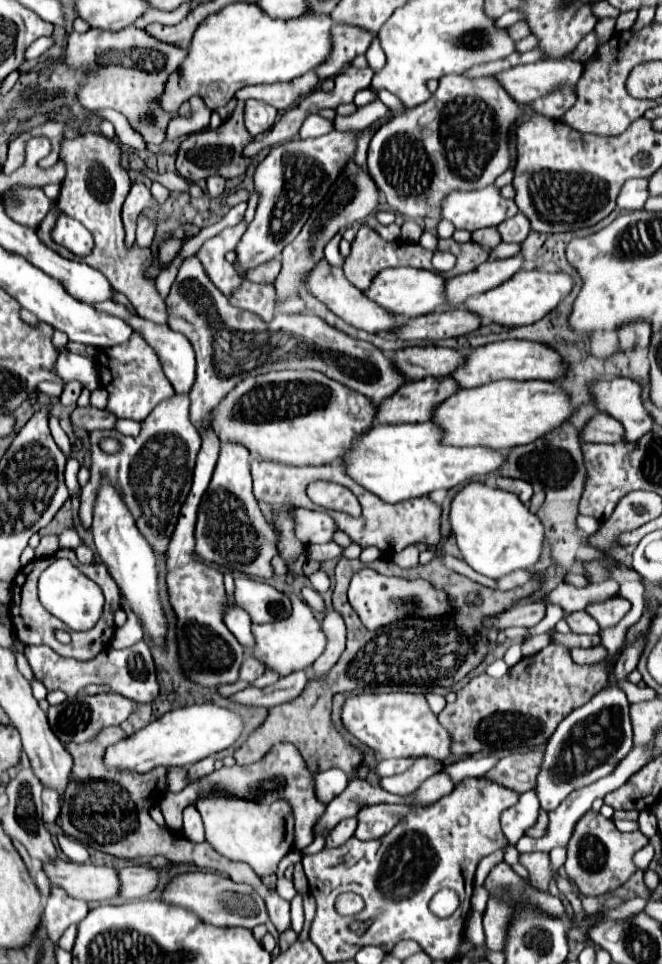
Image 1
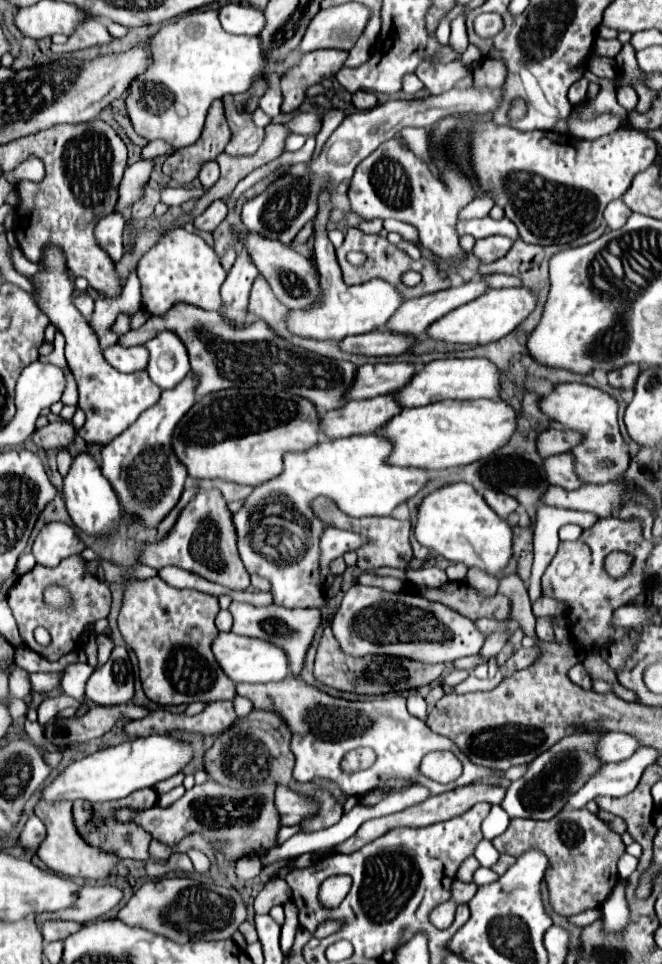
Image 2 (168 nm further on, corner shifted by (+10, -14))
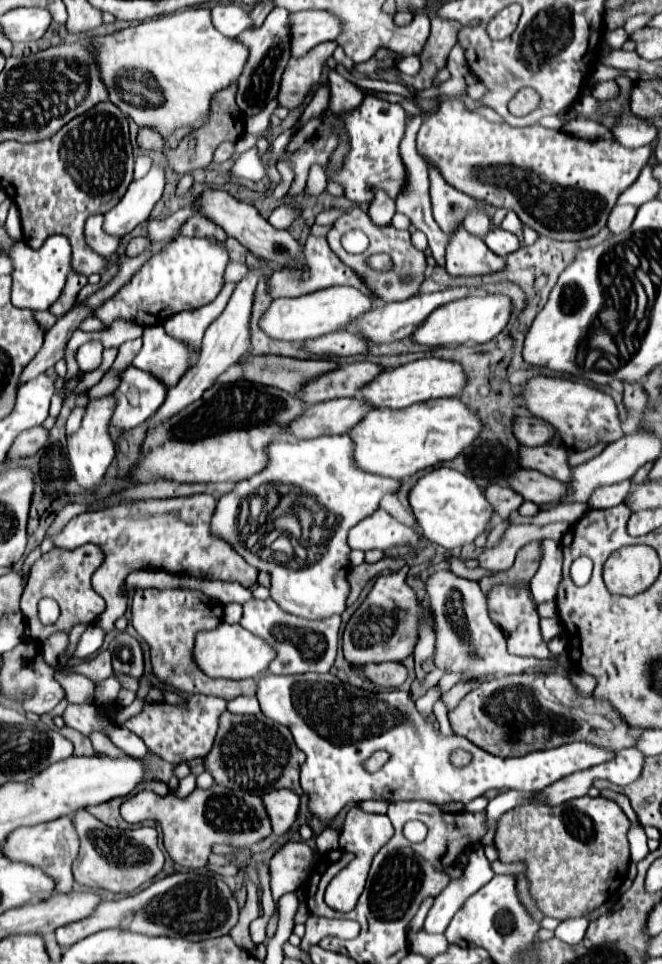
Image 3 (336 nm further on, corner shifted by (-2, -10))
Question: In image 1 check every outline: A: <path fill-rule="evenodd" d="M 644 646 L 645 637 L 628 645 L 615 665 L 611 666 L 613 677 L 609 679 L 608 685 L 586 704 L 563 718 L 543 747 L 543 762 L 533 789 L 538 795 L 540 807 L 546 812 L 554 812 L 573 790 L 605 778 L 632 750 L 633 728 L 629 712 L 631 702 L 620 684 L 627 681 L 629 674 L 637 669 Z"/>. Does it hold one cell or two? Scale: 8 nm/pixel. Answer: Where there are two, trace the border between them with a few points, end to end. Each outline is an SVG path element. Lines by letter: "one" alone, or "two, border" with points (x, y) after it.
A: one

